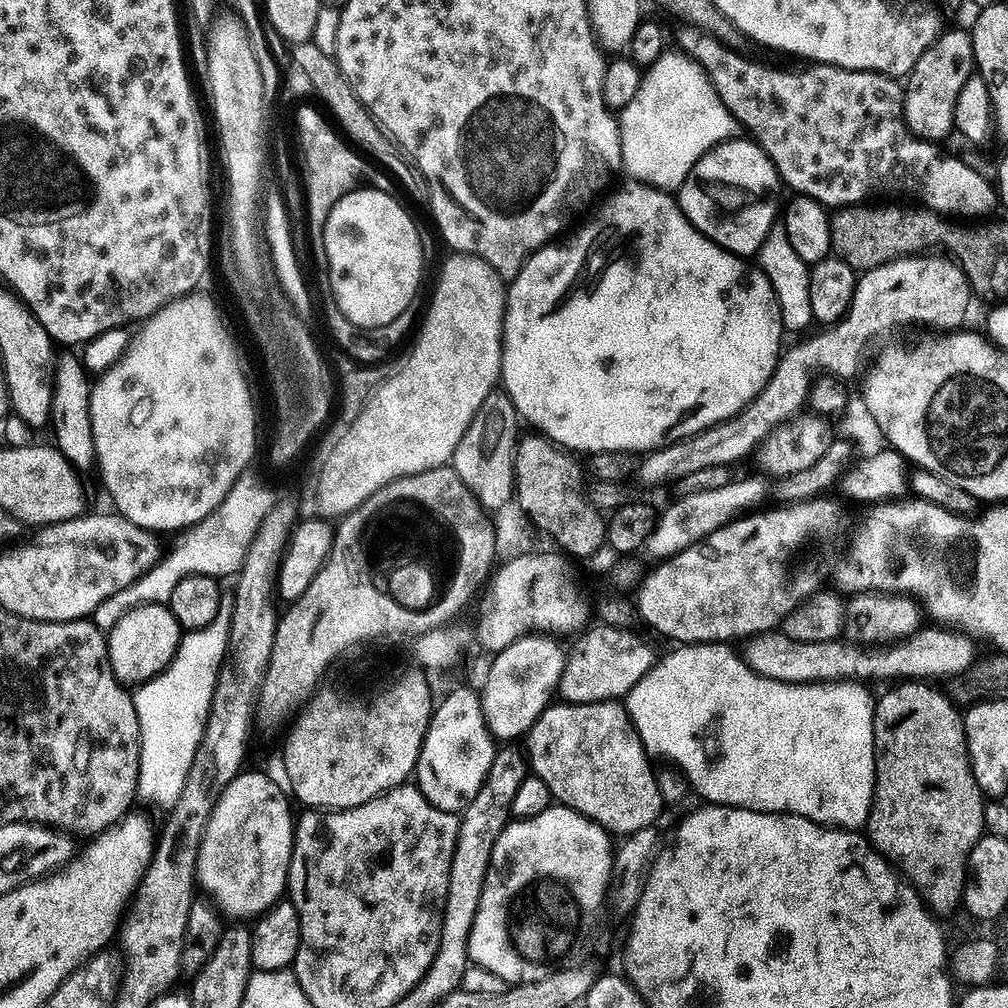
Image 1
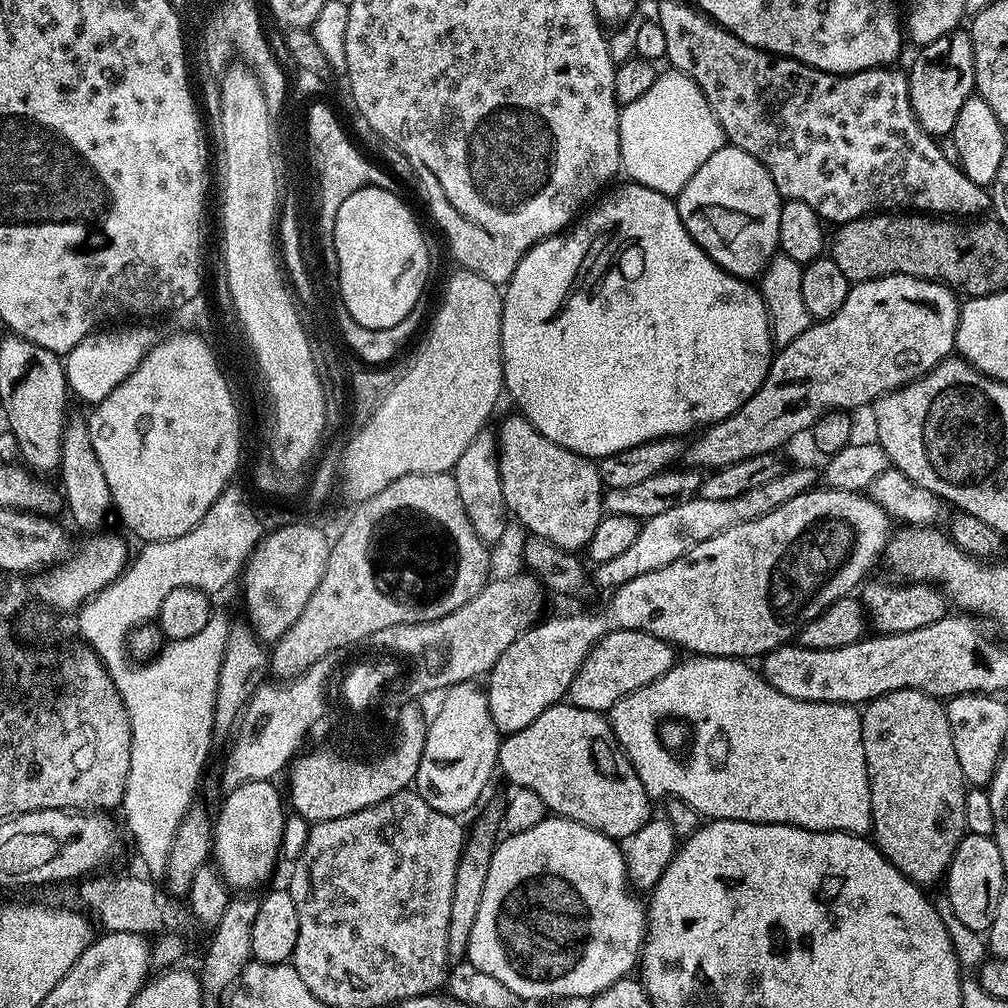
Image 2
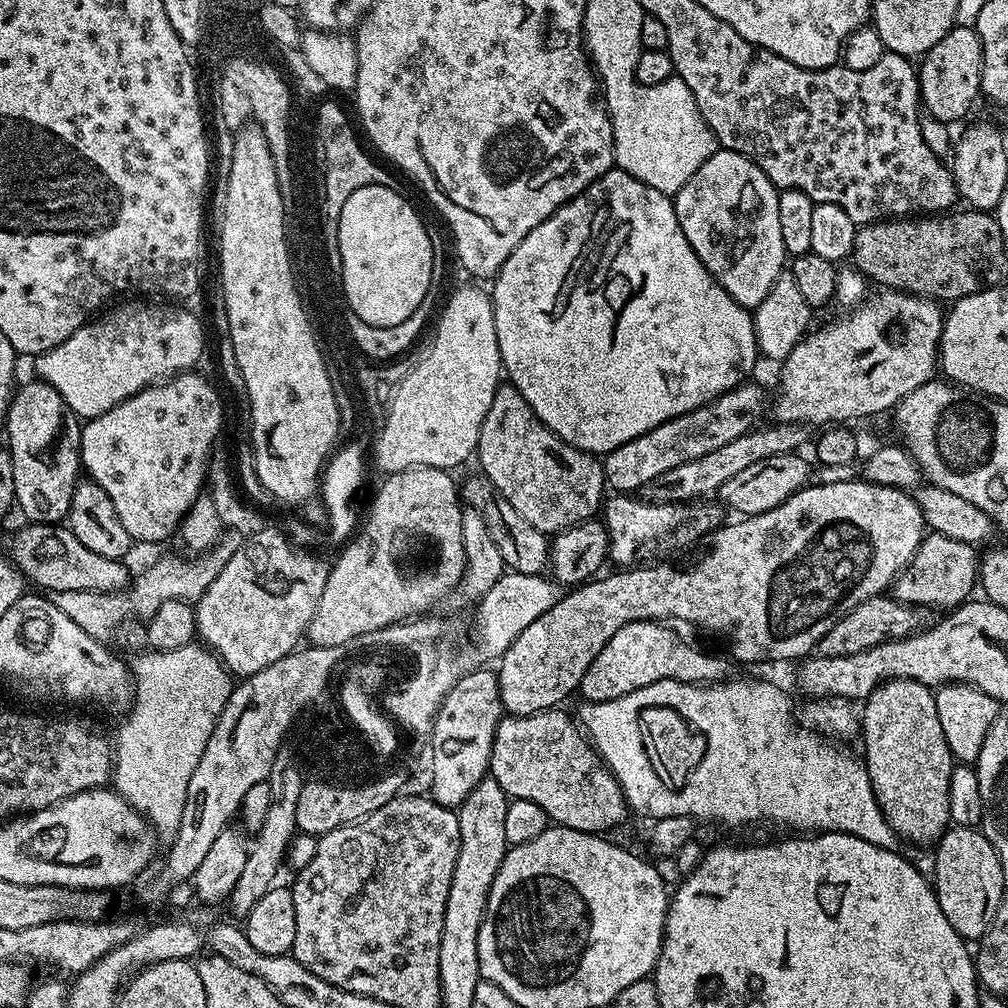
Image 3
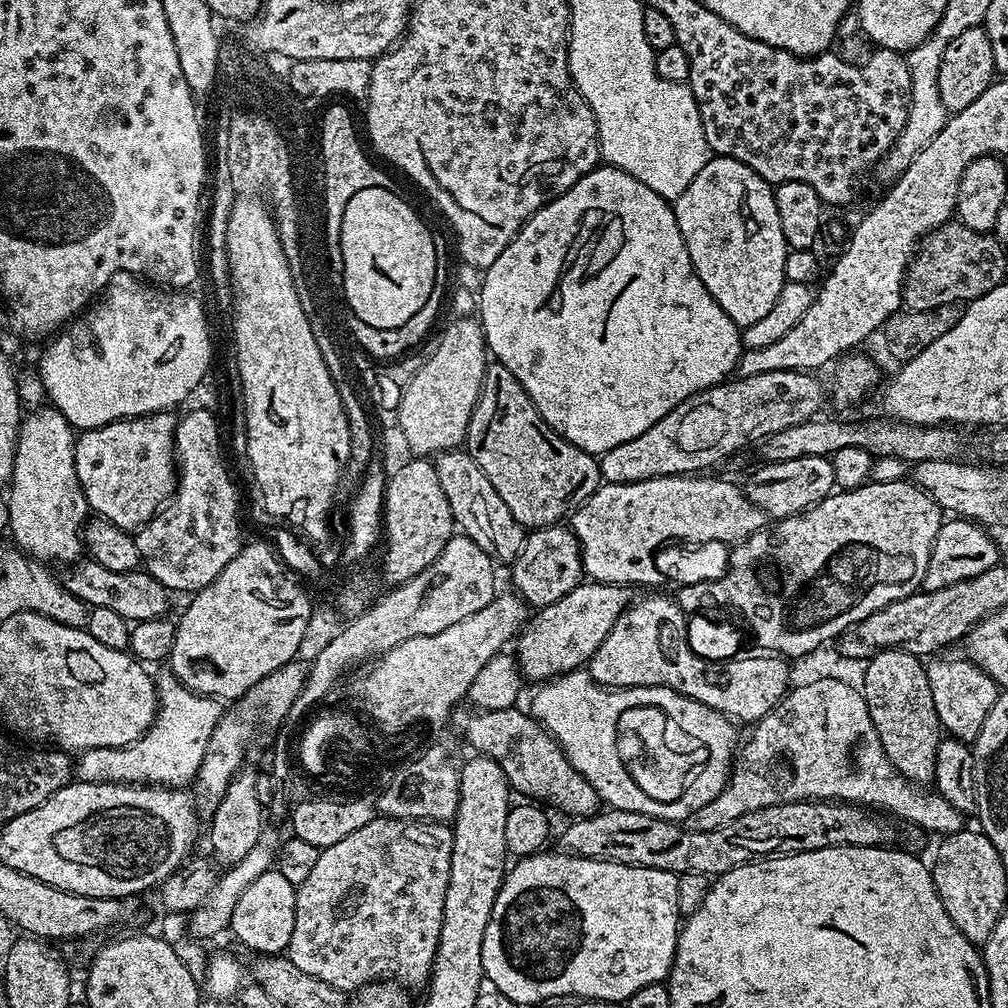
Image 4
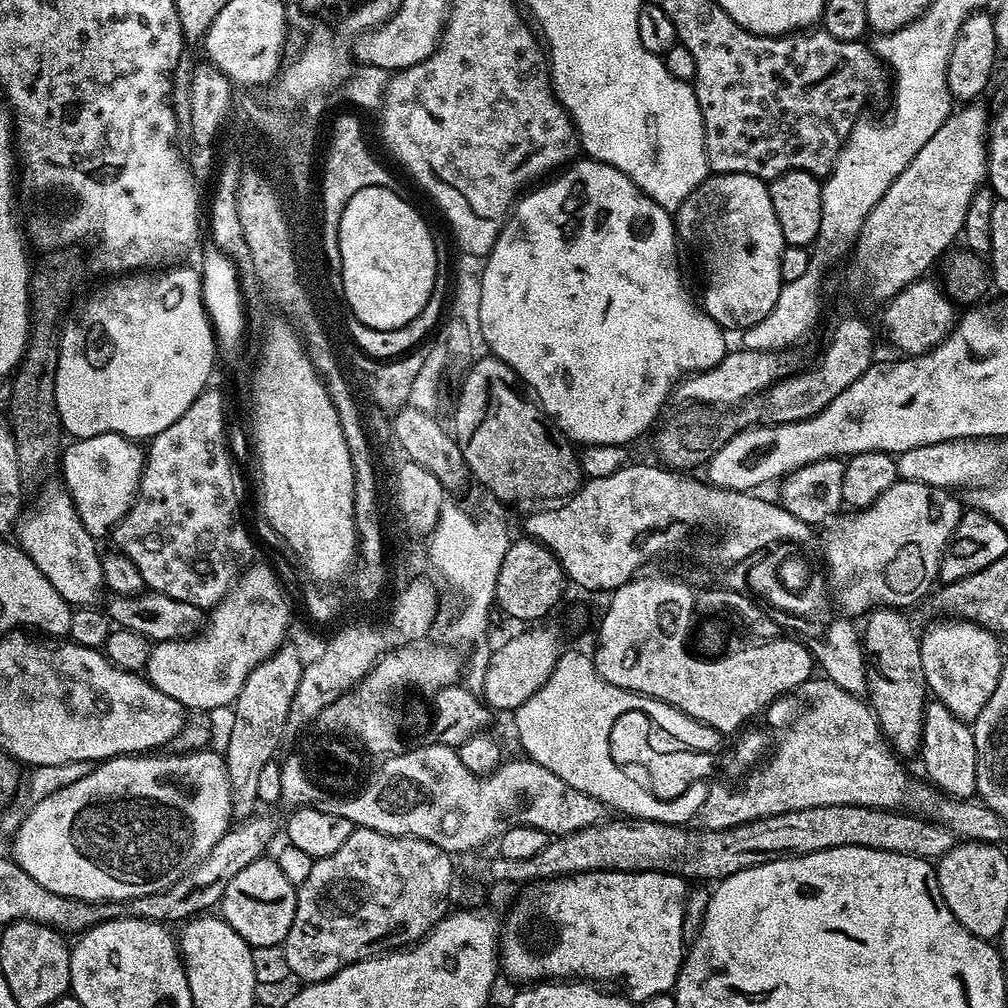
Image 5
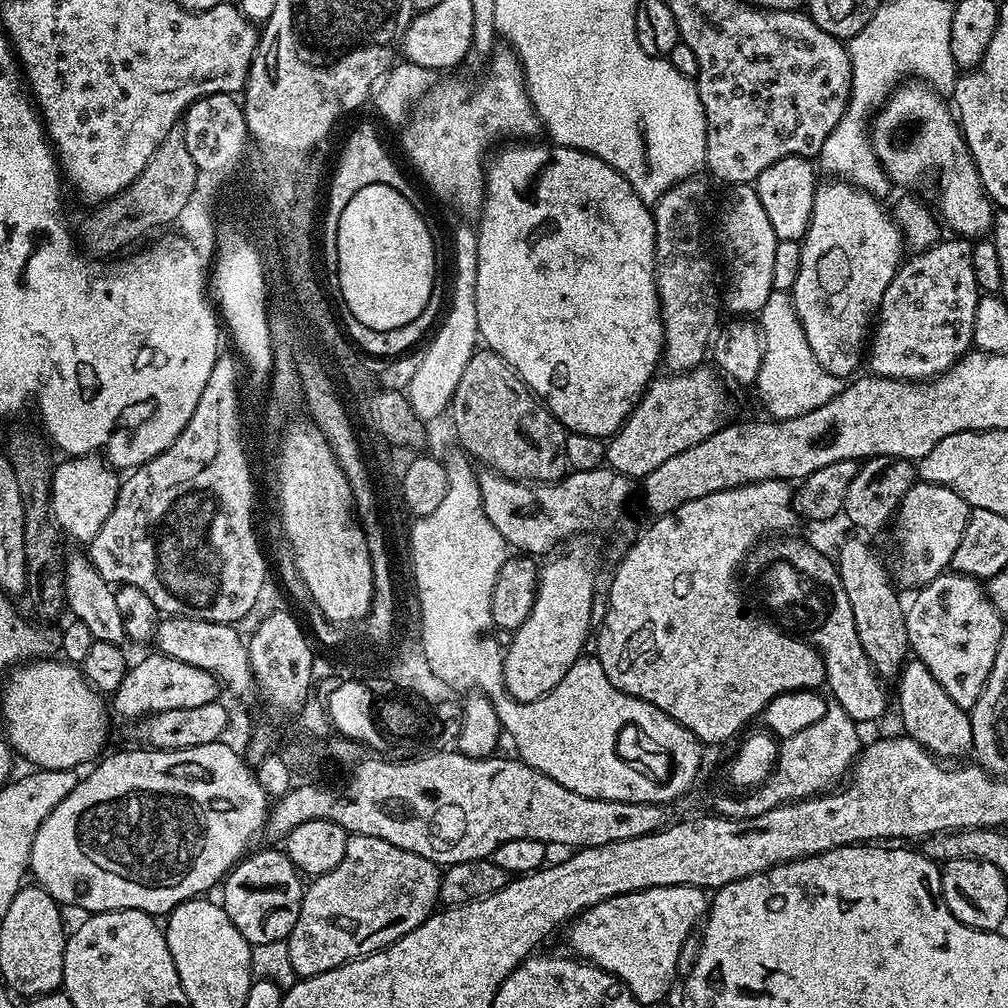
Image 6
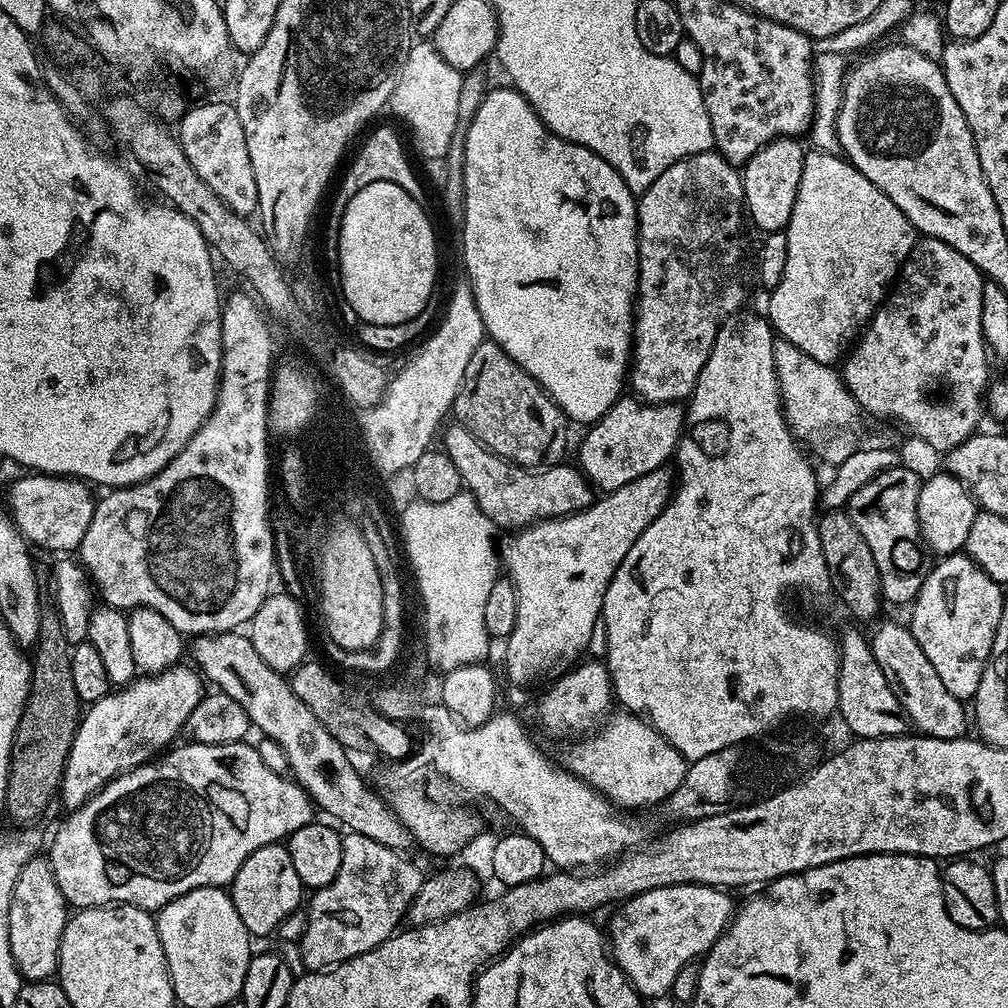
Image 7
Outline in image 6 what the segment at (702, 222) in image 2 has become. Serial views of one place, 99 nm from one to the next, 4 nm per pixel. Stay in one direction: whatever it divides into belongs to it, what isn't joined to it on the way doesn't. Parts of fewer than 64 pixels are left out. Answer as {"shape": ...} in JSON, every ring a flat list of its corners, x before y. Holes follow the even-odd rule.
{"shape":[[736,186,736,187,733,187,731,189,731,192,732,192,732,201,729,202,728,209,726,209,725,212,722,213,721,216,720,216,720,228,721,228,722,231,724,231,725,242,728,243,728,288,727,288,727,284,726,284,726,291,723,293,723,296,722,296,722,304,723,304,723,307,725,309,727,309,727,311,728,311,728,308,729,308,730,311,732,311,731,315,733,317,736,317,736,318,752,318,752,317,755,317,757,314,760,313,760,311,762,310,762,306,766,306,766,298,770,298,770,294,773,292,772,283,774,282,774,250,776,249,777,238,776,238,776,235,774,234,774,226,770,226,770,218,766,218,766,210,762,210,762,202,758,202,758,194,756,193,755,187,752,187,752,186]]}

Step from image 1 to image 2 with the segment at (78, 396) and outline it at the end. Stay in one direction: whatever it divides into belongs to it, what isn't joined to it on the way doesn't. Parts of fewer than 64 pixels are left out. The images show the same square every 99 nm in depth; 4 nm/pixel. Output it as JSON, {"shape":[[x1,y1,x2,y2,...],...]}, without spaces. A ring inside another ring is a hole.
{"shape":[[69,419,64,425,62,434,62,454,58,477,64,487,62,500,66,505,66,512,72,515,72,520,84,531,84,534,96,534,108,520,108,515,113,515,112,495,110,486,106,482,106,474,102,474,102,465,98,463,98,454,94,454,94,442,90,442,88,421]]}

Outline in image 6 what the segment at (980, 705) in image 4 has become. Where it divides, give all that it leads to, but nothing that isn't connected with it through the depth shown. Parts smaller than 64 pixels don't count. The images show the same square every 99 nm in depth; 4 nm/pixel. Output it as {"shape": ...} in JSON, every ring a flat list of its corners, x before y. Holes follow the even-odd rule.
{"shape":[[945,571,943,576,923,585,913,596,916,597,913,598,912,605,907,605,904,614,911,655,925,664,930,674,958,706,971,710,990,678,1000,639,1006,631,1005,617,1000,616,996,607,988,600,985,585,972,576,962,575,961,572]]}

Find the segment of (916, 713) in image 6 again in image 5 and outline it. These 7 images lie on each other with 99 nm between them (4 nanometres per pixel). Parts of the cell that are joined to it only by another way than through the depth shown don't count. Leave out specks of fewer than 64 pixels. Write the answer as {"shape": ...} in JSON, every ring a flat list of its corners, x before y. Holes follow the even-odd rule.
{"shape":[[940,701,925,703,923,714,923,742,920,759,931,785,952,799,971,799,977,786,977,747,971,727,942,706]]}

